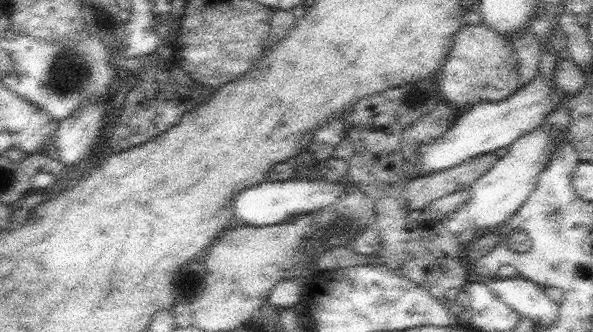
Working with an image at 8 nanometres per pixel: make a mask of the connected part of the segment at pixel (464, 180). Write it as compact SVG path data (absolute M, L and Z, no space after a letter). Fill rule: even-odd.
M489 152L471 158L459 166L410 179L405 189L407 209L410 212L423 210L442 196L447 196L459 189L469 189L475 180L497 163L498 159L495 152Z

